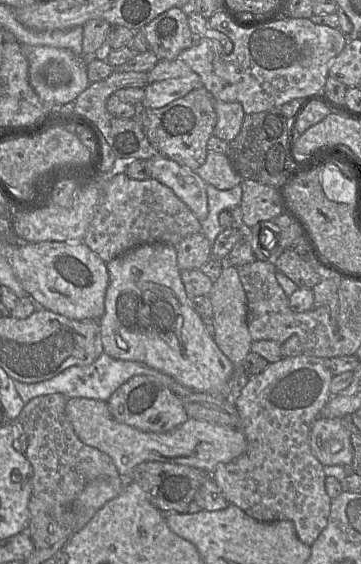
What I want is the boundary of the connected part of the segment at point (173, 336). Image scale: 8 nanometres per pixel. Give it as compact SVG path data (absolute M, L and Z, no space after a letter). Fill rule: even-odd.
M163 243L143 244L112 259L106 263L106 266L109 274L109 284L105 293L104 314L99 319L103 352L114 359L144 363L153 369L171 376L181 385L190 390L209 394L219 394L222 397L227 397L227 385L233 375L233 365L218 348L214 340L206 333L201 317L191 306L191 300L188 298L181 280L175 247Z

